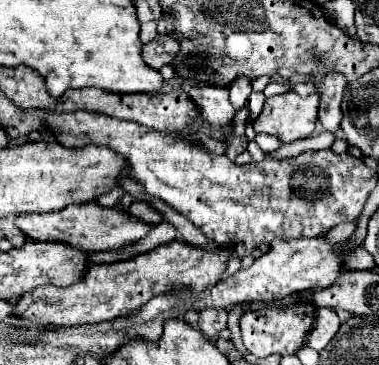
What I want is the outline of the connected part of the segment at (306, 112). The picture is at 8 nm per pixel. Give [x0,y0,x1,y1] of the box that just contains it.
[255,93,319,143]

